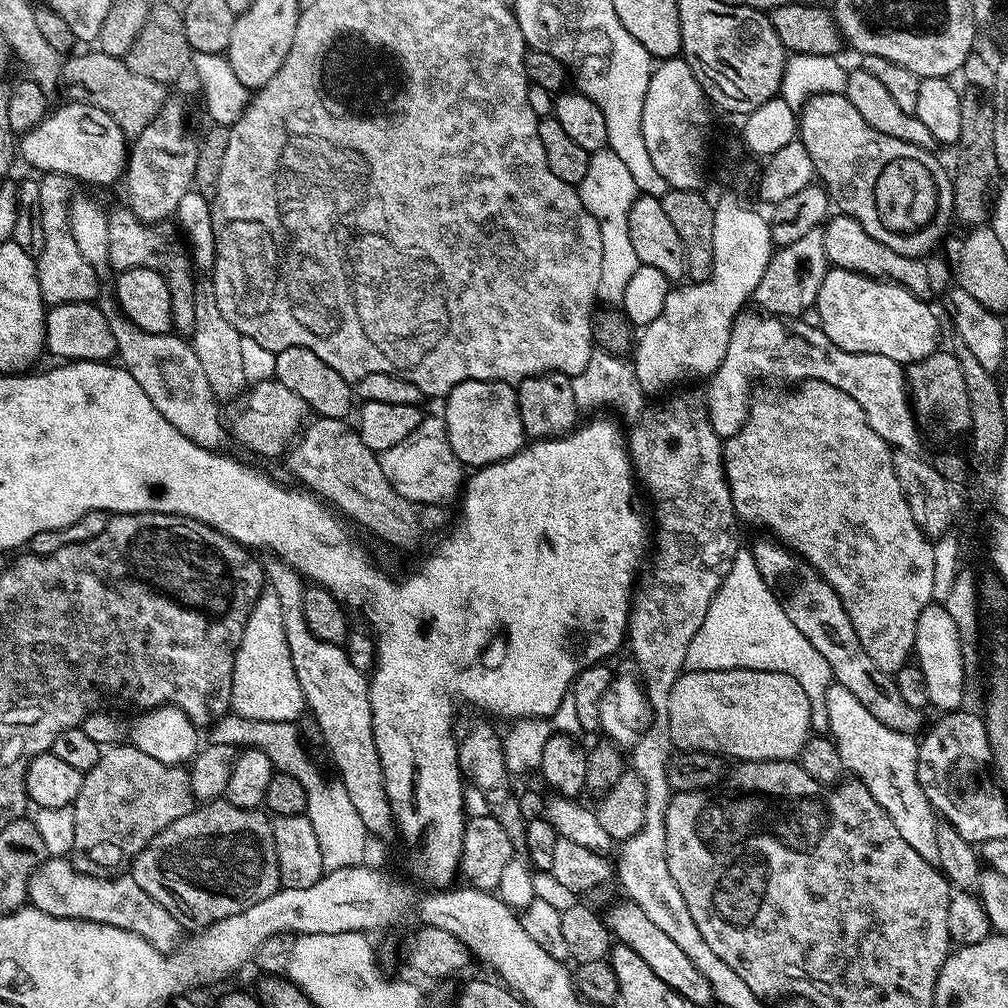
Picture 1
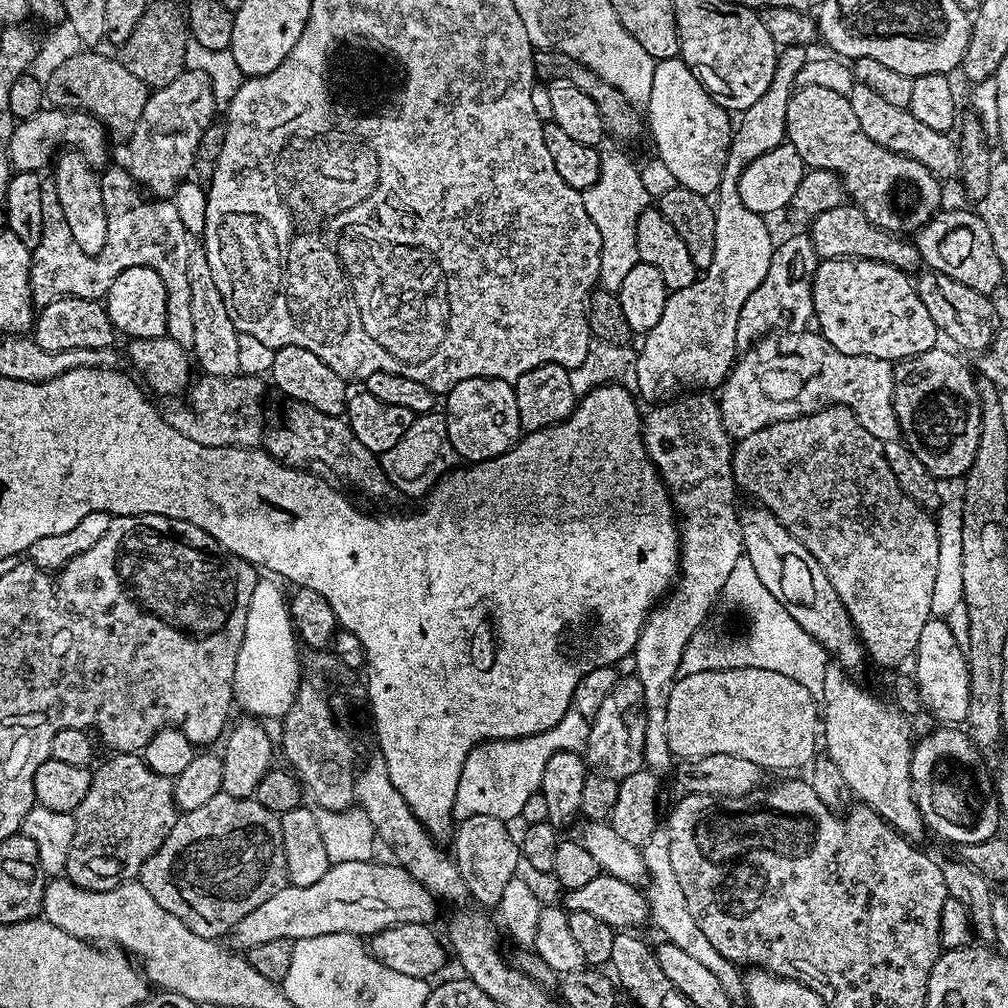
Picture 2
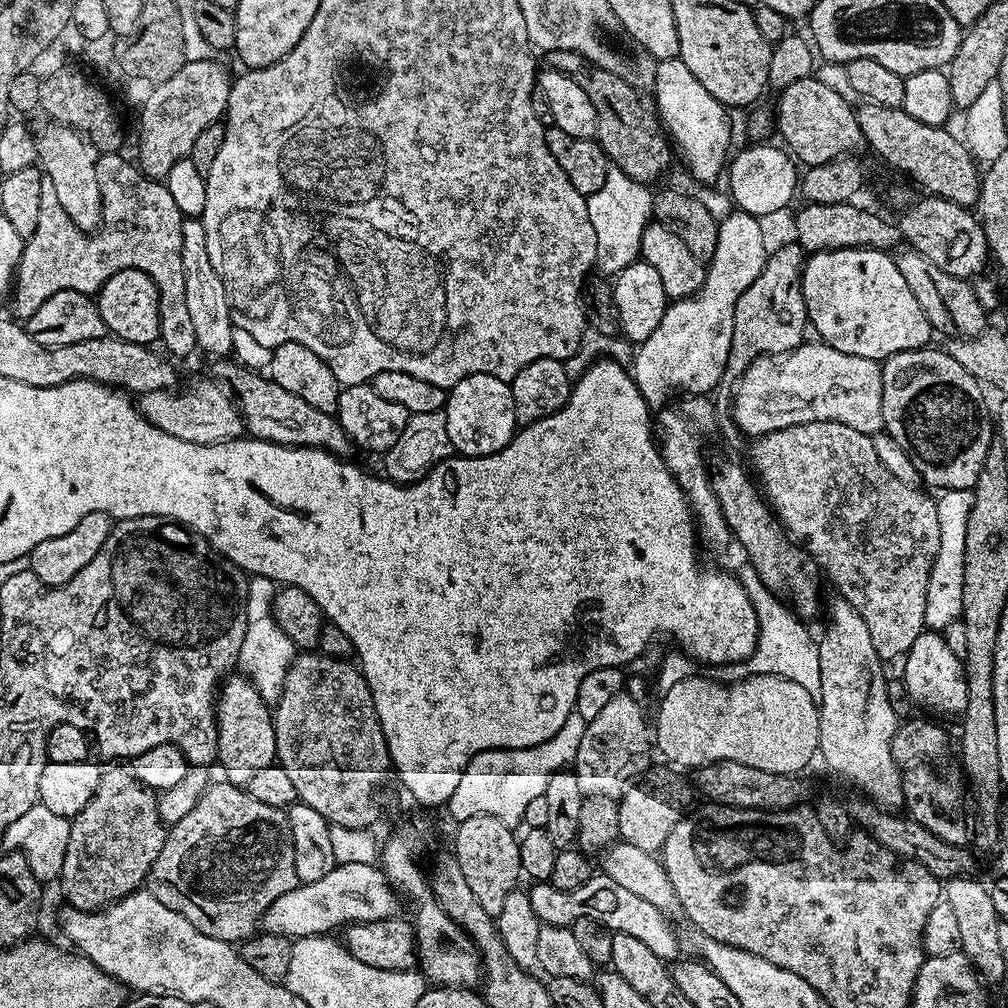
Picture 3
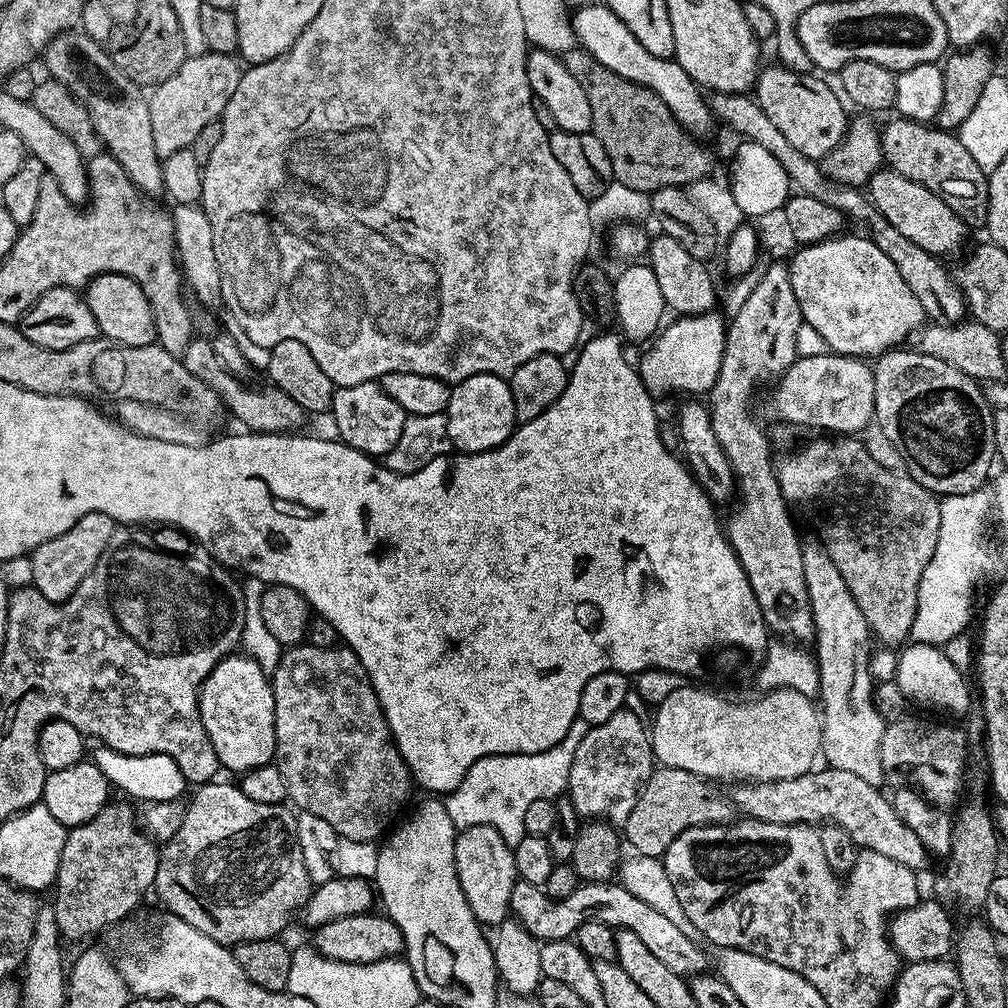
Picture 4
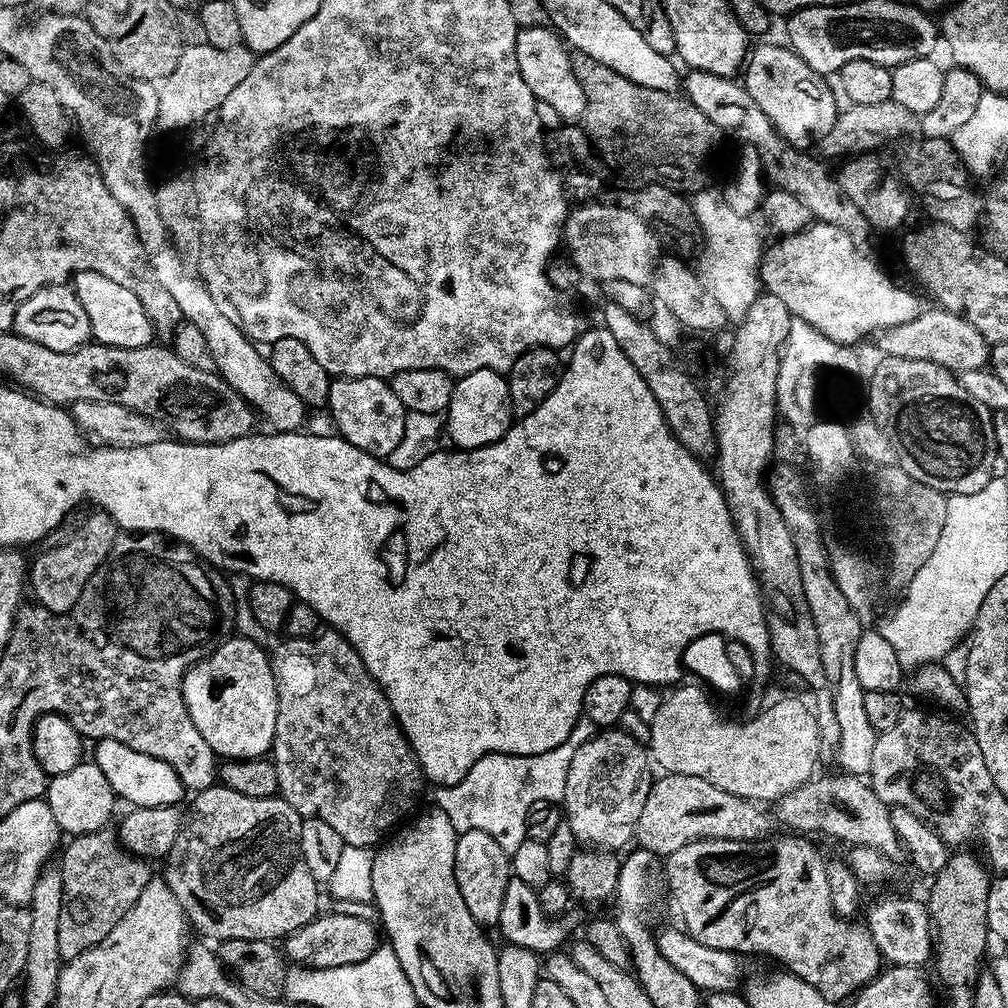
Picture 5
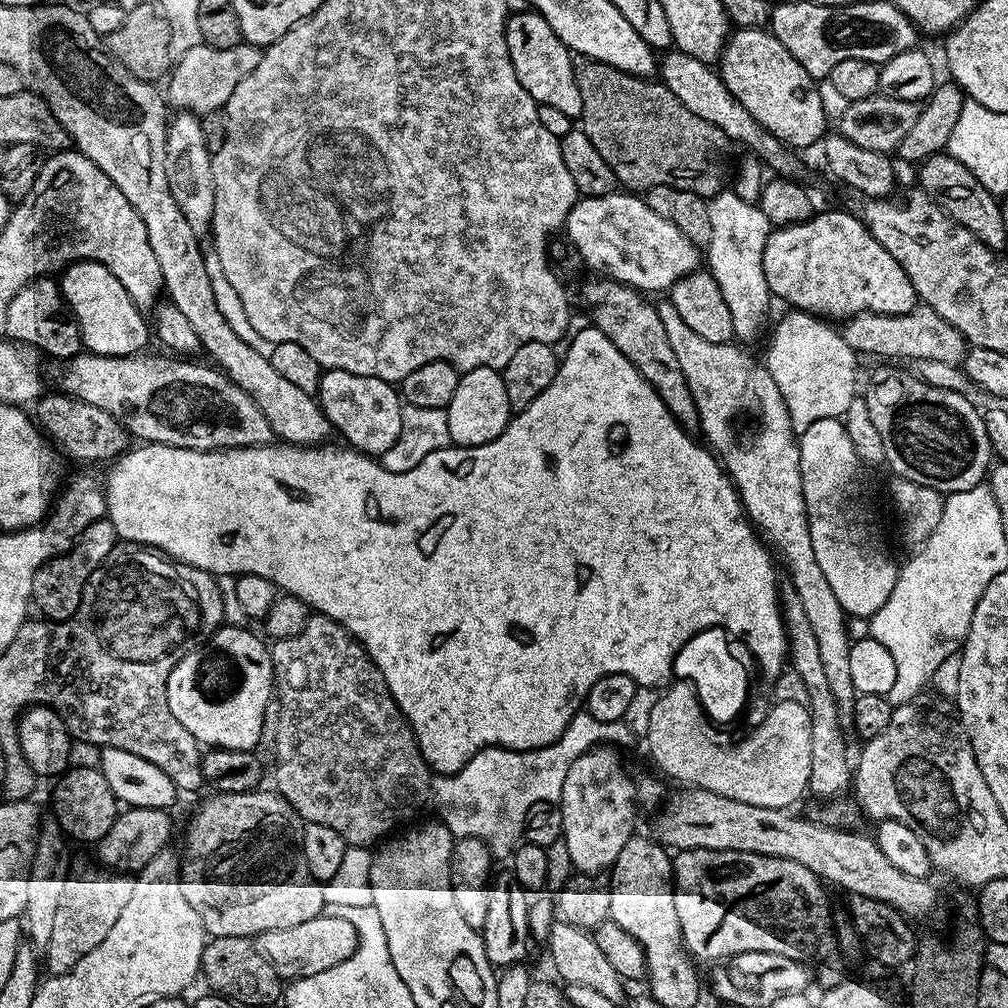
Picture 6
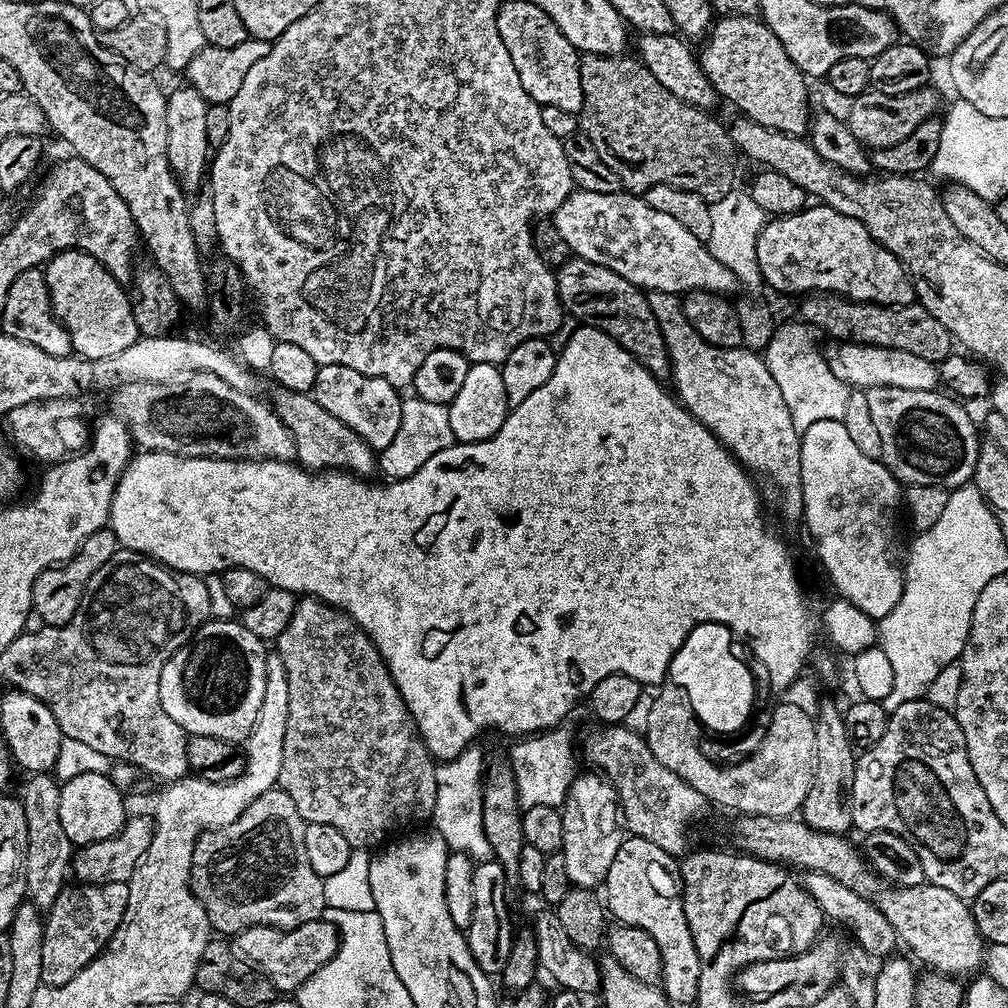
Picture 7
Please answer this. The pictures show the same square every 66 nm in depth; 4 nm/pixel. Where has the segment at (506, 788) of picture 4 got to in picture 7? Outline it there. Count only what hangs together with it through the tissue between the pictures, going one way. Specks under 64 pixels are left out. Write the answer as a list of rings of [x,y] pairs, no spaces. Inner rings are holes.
[[[568,724],[559,725],[544,733],[537,733],[517,741],[508,754],[515,772],[516,789],[523,809],[530,806],[561,807],[568,796],[574,770],[574,734]],[[473,744],[452,760],[441,761],[435,770],[435,810],[433,829],[451,851],[463,852],[478,862],[493,857],[482,826],[483,773],[486,764],[479,745]]]

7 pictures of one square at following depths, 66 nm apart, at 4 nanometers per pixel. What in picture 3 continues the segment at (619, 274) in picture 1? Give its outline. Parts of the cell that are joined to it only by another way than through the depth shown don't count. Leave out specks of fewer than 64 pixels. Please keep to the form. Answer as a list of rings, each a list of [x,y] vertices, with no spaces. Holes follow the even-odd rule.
[[[612,166],[606,174],[606,182],[602,182],[600,189],[594,190],[594,194],[590,194],[586,199],[594,234],[598,234],[595,271],[601,277],[615,278],[638,260],[642,234],[653,219],[653,189]]]

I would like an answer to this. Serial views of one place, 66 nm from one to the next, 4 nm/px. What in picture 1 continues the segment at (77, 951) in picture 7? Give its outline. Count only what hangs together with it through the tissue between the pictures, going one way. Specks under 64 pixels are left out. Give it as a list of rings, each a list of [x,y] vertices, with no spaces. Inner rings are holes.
[[[130,742],[117,748],[105,747],[98,762],[84,773],[82,790],[71,805],[74,810],[74,846],[71,855],[81,872],[92,876],[120,874],[166,826],[182,818],[194,807],[189,769],[179,764],[163,764],[150,754],[142,754]]]

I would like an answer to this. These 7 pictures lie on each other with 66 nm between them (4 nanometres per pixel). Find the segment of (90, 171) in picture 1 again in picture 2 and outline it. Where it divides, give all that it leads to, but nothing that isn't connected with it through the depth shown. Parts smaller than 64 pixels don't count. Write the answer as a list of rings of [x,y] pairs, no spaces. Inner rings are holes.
[[[45,106],[38,114],[34,114],[28,120],[19,121],[13,127],[8,143],[8,161],[12,163],[15,171],[40,172],[44,167],[49,167],[57,149],[67,146],[80,152],[91,168],[100,170],[109,163],[108,144],[110,145],[108,130],[97,116],[79,110]]]

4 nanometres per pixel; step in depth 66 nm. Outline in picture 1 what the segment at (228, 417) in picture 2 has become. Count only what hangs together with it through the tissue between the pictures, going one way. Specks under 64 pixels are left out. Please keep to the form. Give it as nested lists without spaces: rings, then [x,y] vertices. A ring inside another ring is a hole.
[[[274,378],[255,381],[240,401],[240,409],[232,420],[232,426],[230,422],[231,435],[233,432],[238,443],[245,444],[250,451],[258,452],[262,456],[283,457],[297,439],[310,412],[308,404],[298,398],[294,390],[282,386],[282,382]]]

